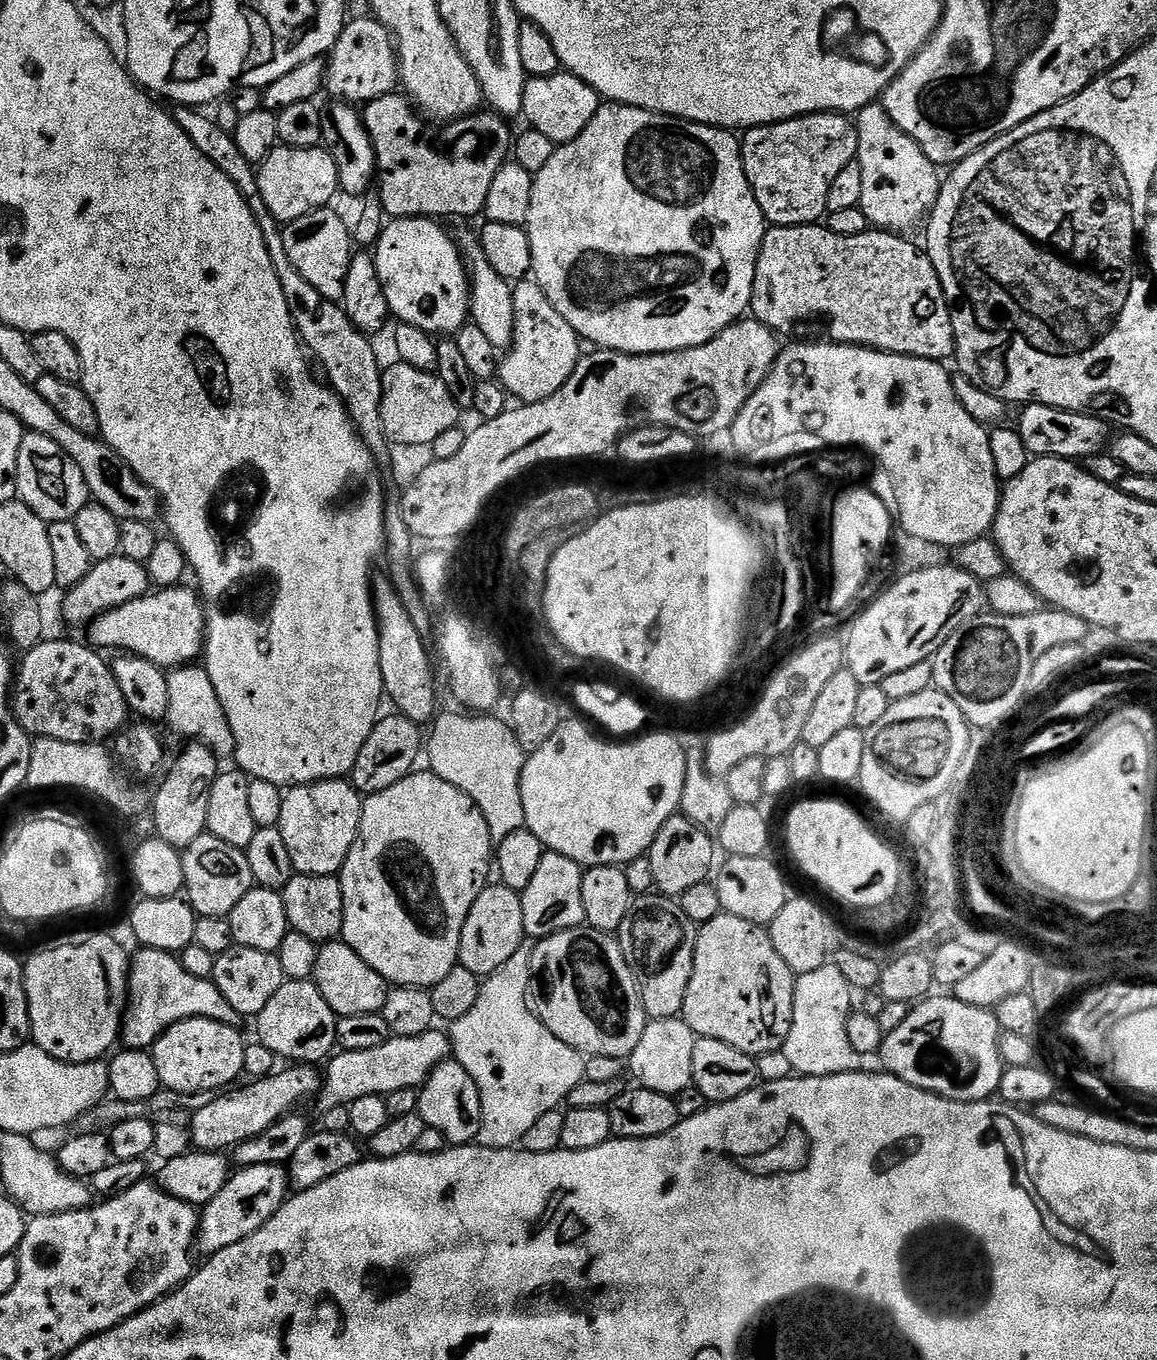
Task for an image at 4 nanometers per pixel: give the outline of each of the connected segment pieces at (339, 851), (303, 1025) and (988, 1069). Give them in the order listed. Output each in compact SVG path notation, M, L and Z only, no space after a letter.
M344 778L287 789L278 827L282 842L286 842L286 850L290 850L293 873L301 876L337 875L350 854L350 846L354 846L354 838L358 838L363 805L361 793Z
M285 979L284 985L266 1002L266 1006L256 1017L255 1039L266 1050L270 1050L281 1061L296 1066L316 1066L327 1061L336 1048L336 1021L334 1010L322 998L318 986L312 980Z
M952 994L936 995L919 1001L905 1021L885 1035L878 1053L878 1060L884 1063L881 1064L883 1071L947 1100L993 1099L999 1093L1006 1067L1000 1053L1002 1029L995 1011L970 1006Z

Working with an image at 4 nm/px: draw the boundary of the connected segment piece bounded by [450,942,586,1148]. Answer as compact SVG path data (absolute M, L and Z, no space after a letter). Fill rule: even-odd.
M526 942L493 976L481 983L478 1002L462 1018L451 1021L451 1055L474 1078L478 1094L482 1098L482 1118L480 1119L479 1143L485 1148L514 1148L520 1140L542 1118L542 1114L557 1111L567 1101L570 1090L584 1081L583 1052L566 1046L546 1026L530 1007L530 985L532 983L533 945Z

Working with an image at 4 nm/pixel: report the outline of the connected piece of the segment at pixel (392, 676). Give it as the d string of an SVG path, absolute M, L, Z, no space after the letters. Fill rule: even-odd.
M376 620L378 630L378 662L384 683L384 696L392 699L397 713L421 726L427 725L437 715L436 676L432 673L434 660L426 637L414 626L412 620Z

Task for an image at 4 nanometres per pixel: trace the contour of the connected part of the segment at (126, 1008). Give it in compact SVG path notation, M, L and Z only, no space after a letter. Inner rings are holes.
M140 948L137 953L130 960L128 991L122 1008L122 1040L127 1047L151 1049L153 1042L166 1029L190 1018L210 1018L214 1022L229 1024L231 1028L241 1027L241 1016L226 998L222 998L211 980L186 974L173 953L153 948Z

